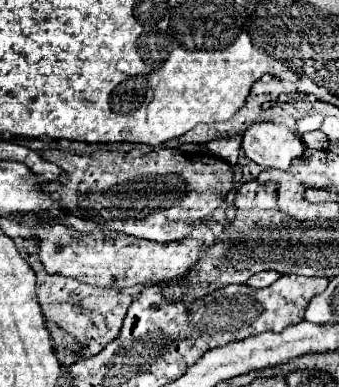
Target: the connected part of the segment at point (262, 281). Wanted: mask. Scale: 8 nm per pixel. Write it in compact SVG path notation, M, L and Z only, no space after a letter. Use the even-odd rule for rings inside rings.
M263 271L263 273L257 273L257 275L253 275L249 281L247 281L247 285L249 287L267 287L267 285L271 285L273 281L277 281L281 277L281 273L277 273L277 271Z

